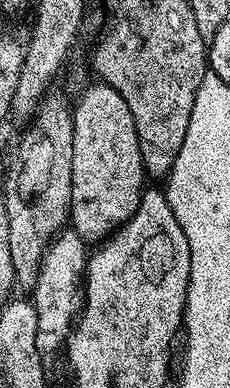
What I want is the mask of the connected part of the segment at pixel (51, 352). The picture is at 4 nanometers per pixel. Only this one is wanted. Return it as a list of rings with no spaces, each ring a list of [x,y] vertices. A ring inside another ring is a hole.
[[[65,230],[52,237],[38,270],[36,285],[30,292],[32,305],[38,314],[38,354],[48,370],[52,370],[59,356],[61,359],[62,349],[67,345],[80,314],[82,285],[90,255],[89,249],[84,248],[87,248],[85,240],[74,230]]]

